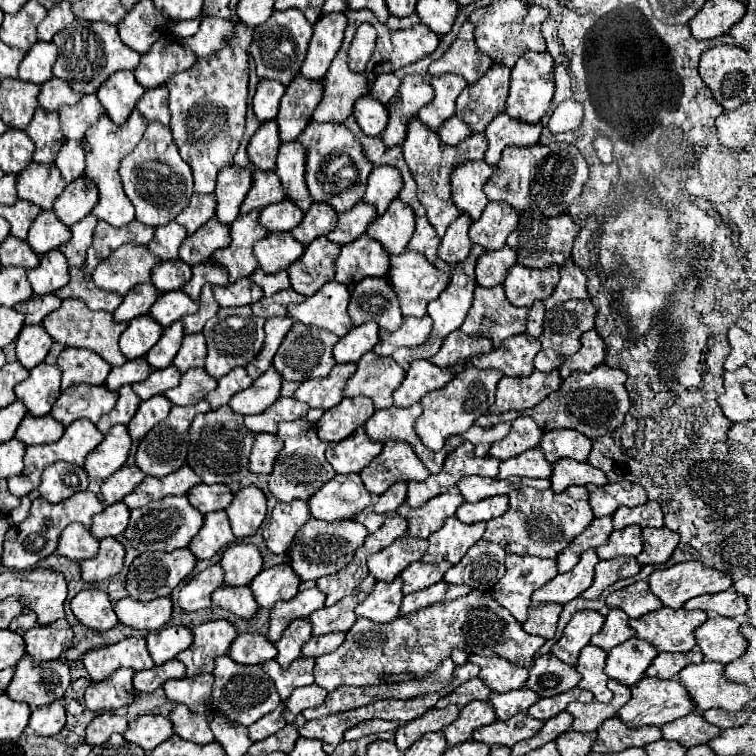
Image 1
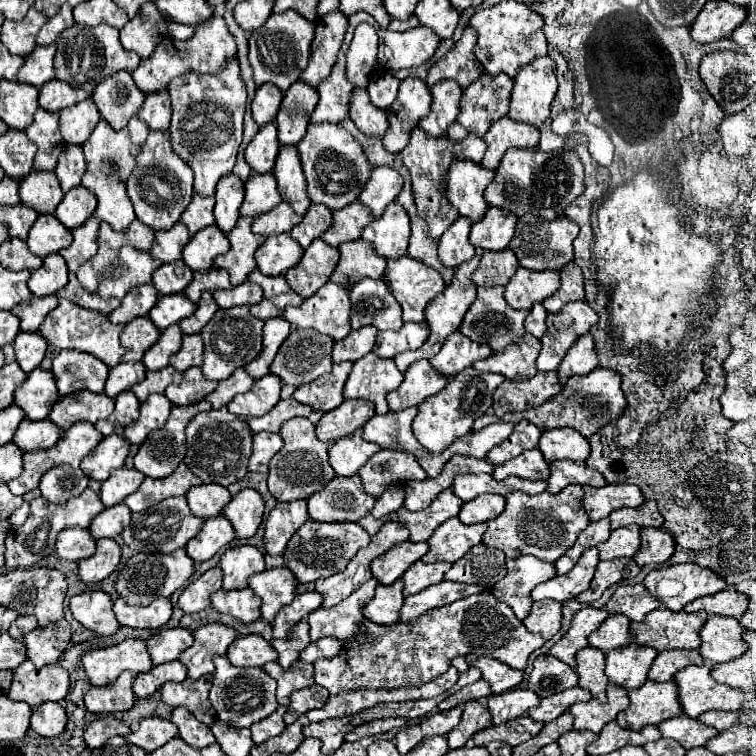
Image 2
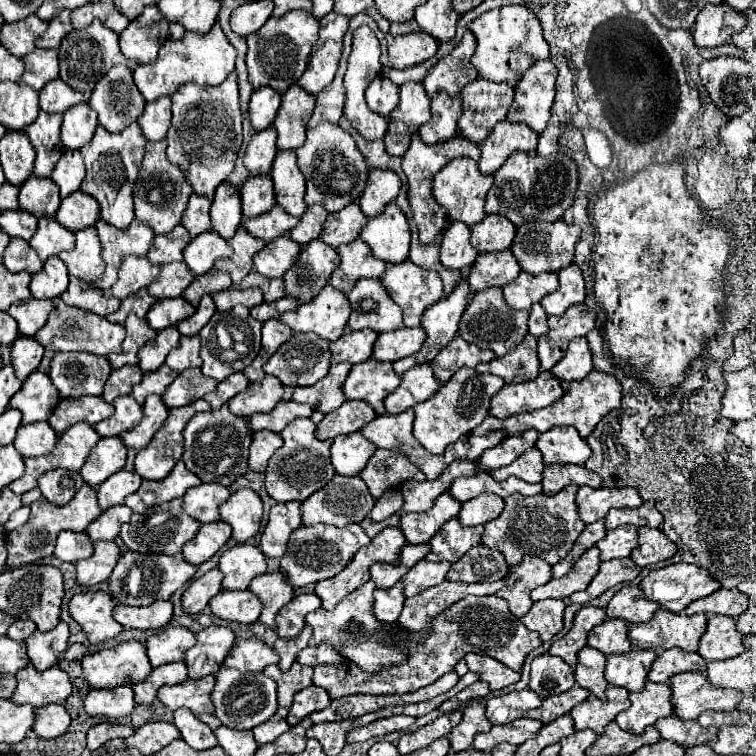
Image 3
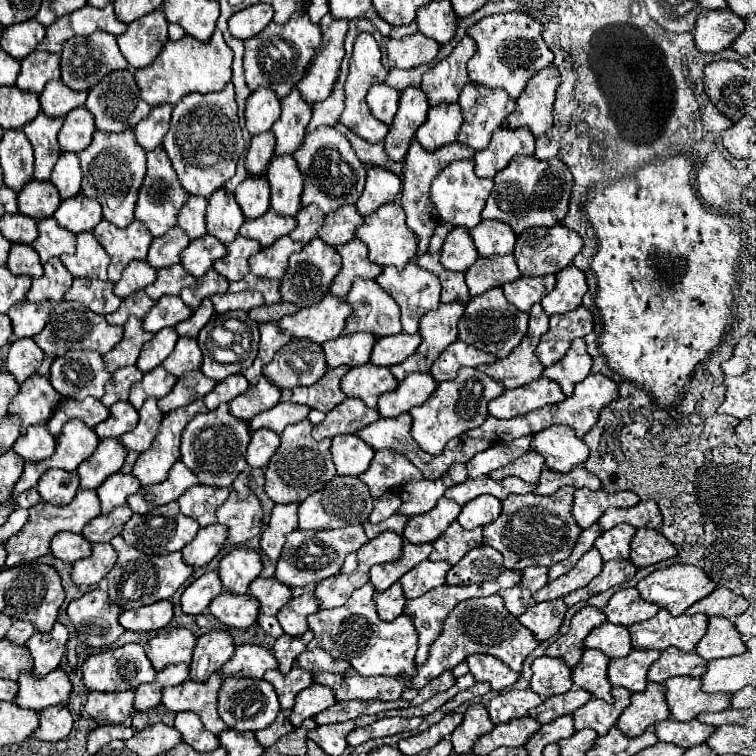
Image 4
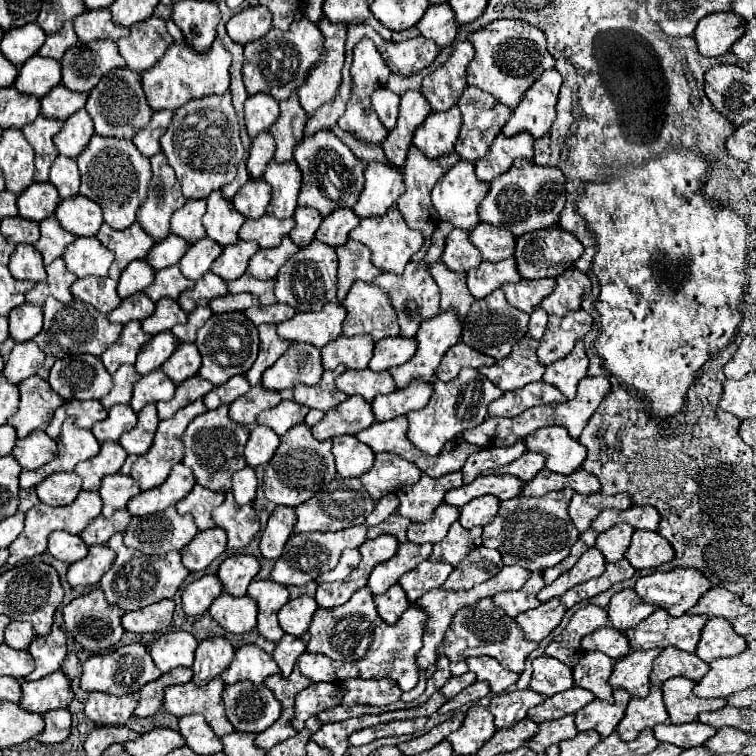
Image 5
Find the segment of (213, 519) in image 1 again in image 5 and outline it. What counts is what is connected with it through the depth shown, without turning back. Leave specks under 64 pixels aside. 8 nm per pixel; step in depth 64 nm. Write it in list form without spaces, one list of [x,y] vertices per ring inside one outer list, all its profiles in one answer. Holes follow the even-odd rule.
[[[214,526],[198,532],[194,540],[182,548],[182,564],[192,572],[204,570],[224,550],[226,550],[226,532]]]

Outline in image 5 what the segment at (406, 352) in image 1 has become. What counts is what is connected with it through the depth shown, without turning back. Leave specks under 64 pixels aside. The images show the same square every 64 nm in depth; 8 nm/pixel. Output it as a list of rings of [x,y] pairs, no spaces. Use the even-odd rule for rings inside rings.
[[[440,310],[434,318],[422,322],[416,334],[416,354],[402,366],[394,366],[388,370],[396,386],[404,388],[412,378],[422,378],[430,382],[446,350],[460,342],[460,332],[462,324],[456,310]]]

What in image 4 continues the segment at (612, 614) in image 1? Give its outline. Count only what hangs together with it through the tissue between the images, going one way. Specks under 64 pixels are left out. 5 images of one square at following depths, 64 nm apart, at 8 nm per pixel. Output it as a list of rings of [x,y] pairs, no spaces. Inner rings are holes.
[[[604,622],[602,626],[594,628],[586,640],[584,640],[586,648],[596,648],[602,650],[608,658],[622,658],[624,654],[616,654],[616,652],[630,652],[630,634],[628,628],[624,626],[616,626],[612,622]]]

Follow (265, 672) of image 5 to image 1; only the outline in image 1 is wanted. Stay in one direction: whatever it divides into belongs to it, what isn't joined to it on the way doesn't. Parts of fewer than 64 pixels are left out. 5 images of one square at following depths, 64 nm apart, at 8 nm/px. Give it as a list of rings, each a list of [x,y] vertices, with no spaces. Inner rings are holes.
[[[256,632],[238,634],[236,640],[230,644],[230,658],[240,664],[264,664],[276,656],[274,644]]]

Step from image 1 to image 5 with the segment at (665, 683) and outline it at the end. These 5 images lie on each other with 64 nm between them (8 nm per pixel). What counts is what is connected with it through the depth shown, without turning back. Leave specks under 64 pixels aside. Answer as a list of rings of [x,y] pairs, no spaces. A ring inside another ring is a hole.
[[[652,684],[650,694],[646,698],[632,698],[630,700],[630,704],[624,712],[624,718],[620,720],[616,730],[622,740],[630,742],[630,740],[636,740],[636,736],[644,728],[652,728],[652,726],[662,724],[666,720],[668,720],[668,712],[662,702],[662,686]]]

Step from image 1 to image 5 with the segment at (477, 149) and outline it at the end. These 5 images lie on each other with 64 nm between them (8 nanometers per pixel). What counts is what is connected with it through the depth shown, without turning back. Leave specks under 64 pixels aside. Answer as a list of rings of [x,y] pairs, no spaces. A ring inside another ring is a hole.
[[[410,146],[410,150],[408,150],[408,158],[406,158],[406,164],[404,164],[404,186],[406,186],[406,190],[404,190],[404,194],[398,198],[396,206],[398,206],[398,210],[404,214],[406,224],[408,224],[410,228],[414,228],[414,230],[420,230],[422,236],[424,236],[424,246],[412,256],[414,262],[424,260],[426,250],[428,250],[430,236],[432,236],[432,232],[434,232],[434,228],[436,228],[436,224],[438,224],[436,210],[434,210],[432,202],[430,202],[430,190],[432,190],[432,186],[438,182],[438,178],[440,178],[444,172],[448,172],[458,160],[460,160],[460,156],[458,156],[456,152],[444,154],[442,158],[426,158],[416,146]]]

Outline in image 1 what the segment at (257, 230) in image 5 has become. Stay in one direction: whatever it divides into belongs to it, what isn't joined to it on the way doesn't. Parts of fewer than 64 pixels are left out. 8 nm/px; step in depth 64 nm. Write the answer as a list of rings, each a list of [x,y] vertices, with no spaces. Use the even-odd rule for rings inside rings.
[[[286,198],[282,202],[266,206],[260,212],[260,224],[268,232],[288,232],[302,222],[302,216],[304,216],[304,212]]]

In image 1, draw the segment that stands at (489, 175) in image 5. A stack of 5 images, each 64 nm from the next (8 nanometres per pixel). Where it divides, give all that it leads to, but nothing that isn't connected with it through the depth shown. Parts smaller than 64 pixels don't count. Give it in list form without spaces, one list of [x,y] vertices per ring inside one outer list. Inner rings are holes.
[[[506,112],[496,116],[488,128],[486,128],[486,138],[488,138],[488,150],[484,160],[492,166],[500,160],[500,154],[506,146],[530,146],[538,142],[538,136],[542,132],[542,124],[528,124],[516,118],[510,118]]]

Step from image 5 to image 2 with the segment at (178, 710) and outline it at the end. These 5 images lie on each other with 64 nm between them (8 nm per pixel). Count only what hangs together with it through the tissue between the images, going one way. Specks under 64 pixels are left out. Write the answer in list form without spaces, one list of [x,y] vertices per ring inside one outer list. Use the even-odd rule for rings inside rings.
[[[202,676],[198,680],[190,680],[186,678],[184,682],[166,682],[162,686],[162,700],[170,706],[184,706],[188,708],[200,722],[204,724],[212,724],[216,714],[212,710],[212,704],[208,700],[208,692],[210,692],[210,676]]]

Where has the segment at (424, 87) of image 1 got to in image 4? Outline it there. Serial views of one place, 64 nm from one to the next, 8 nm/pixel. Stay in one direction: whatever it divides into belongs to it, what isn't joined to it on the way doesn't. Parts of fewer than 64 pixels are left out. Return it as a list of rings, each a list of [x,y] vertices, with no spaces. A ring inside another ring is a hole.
[[[408,86],[404,92],[400,92],[400,108],[398,108],[394,122],[390,126],[390,132],[384,140],[386,154],[392,160],[396,160],[396,162],[404,160],[418,126],[424,124],[424,120],[426,120],[428,108],[430,106],[428,106],[426,94],[420,88]]]

